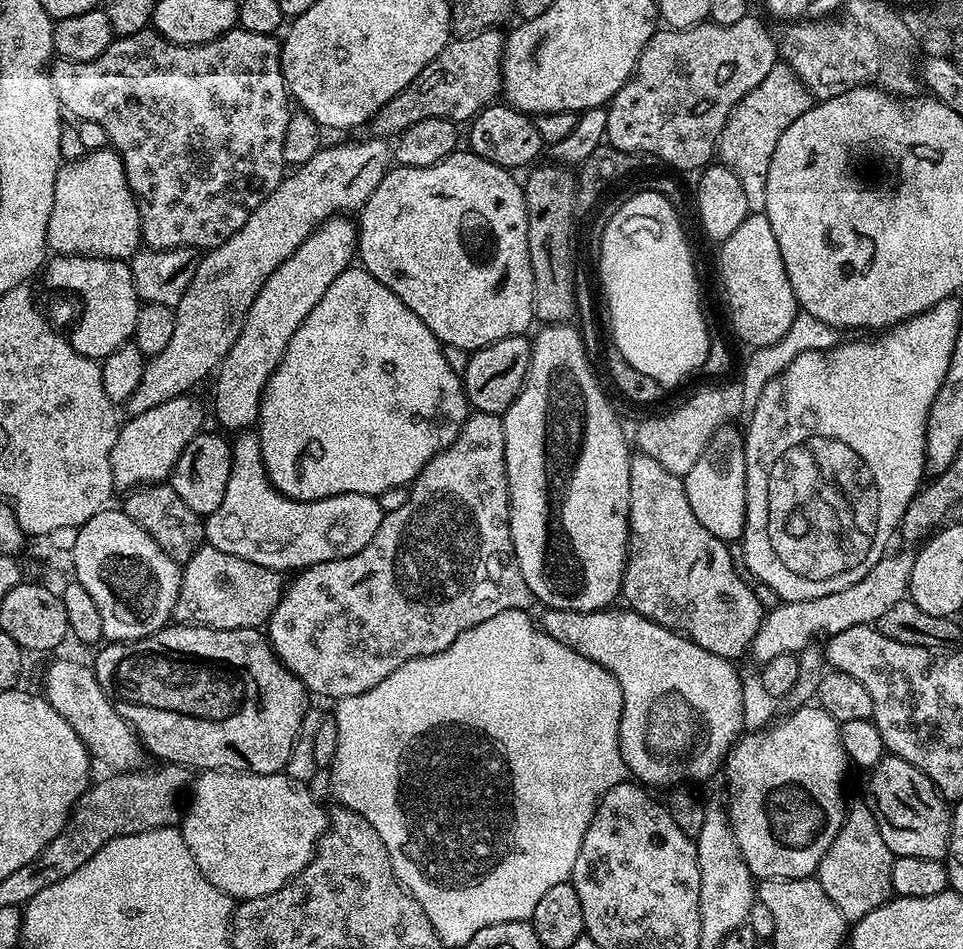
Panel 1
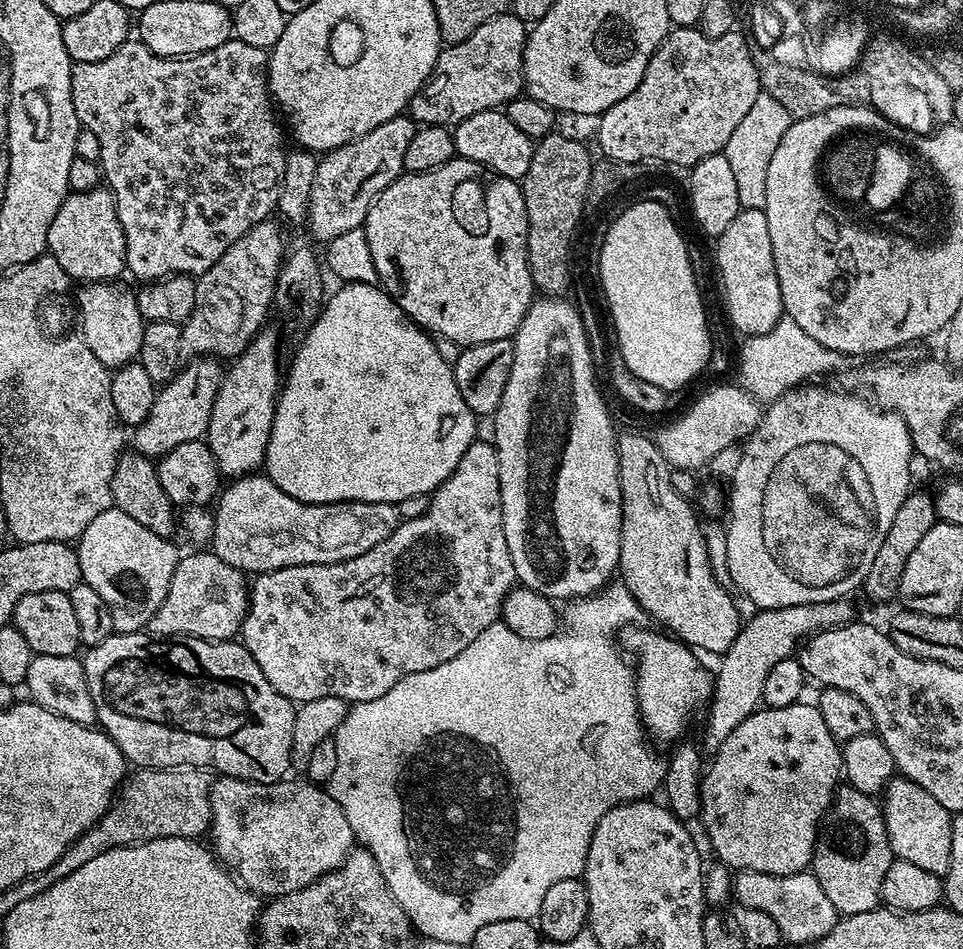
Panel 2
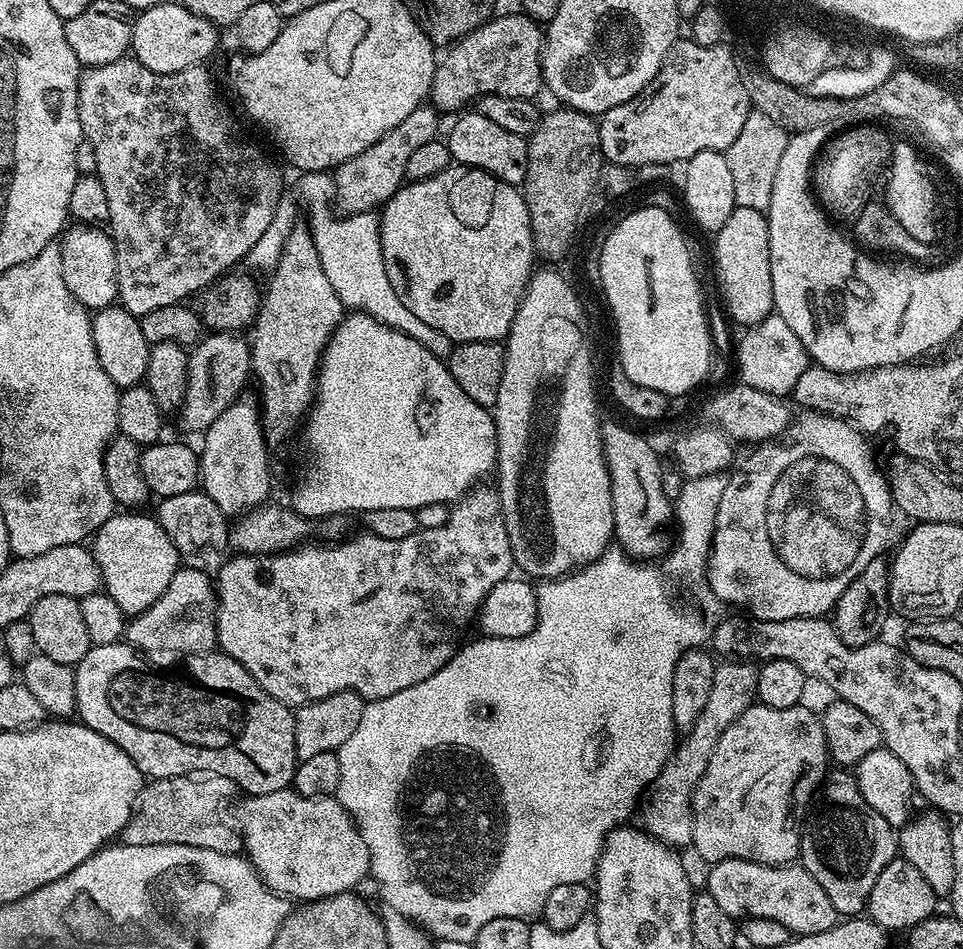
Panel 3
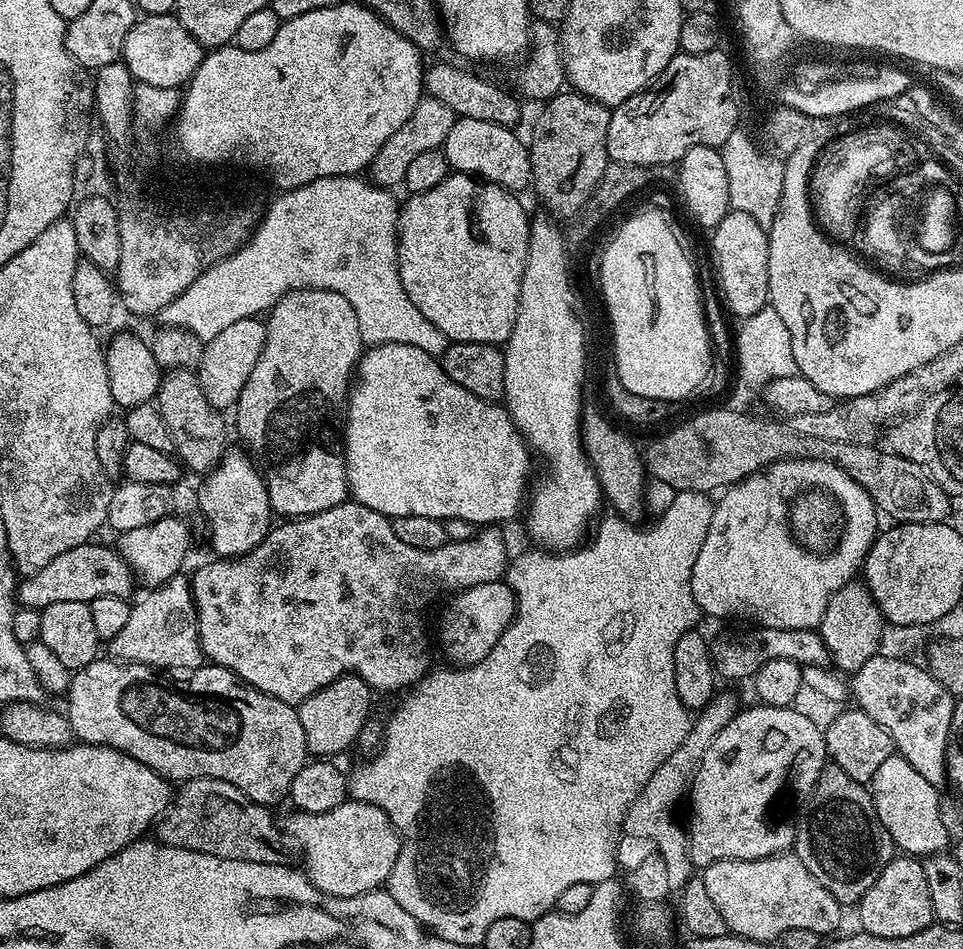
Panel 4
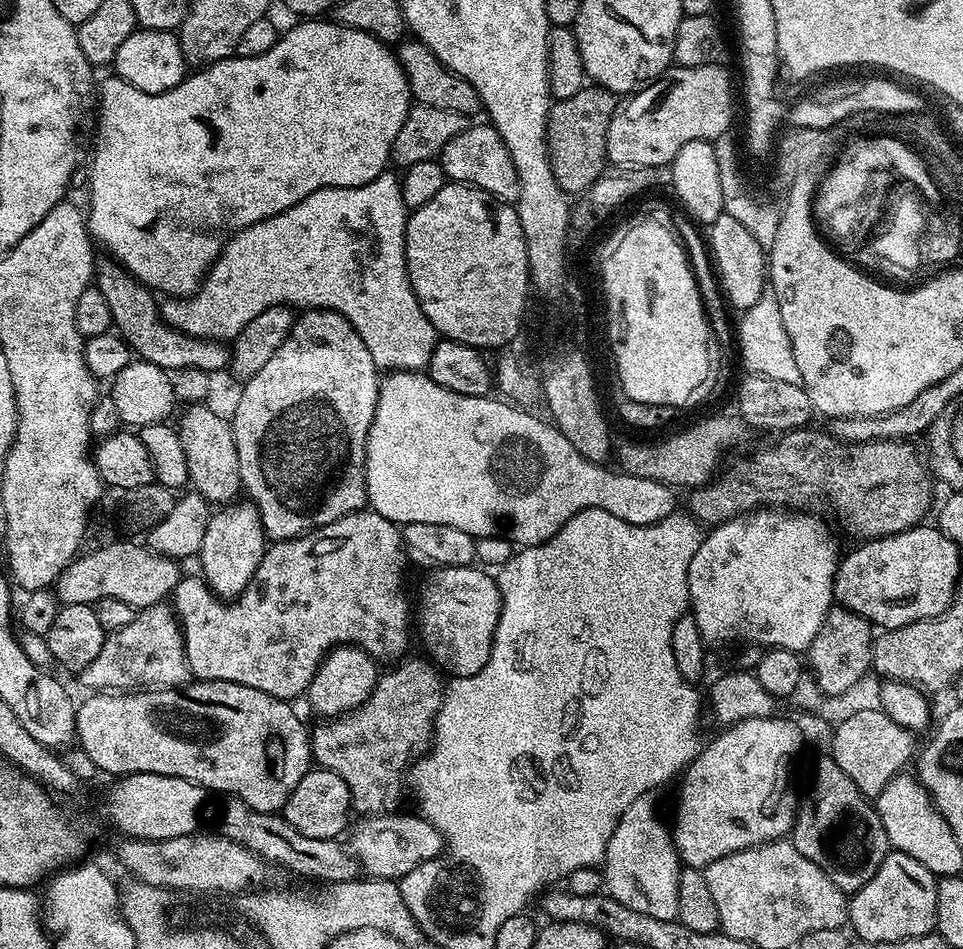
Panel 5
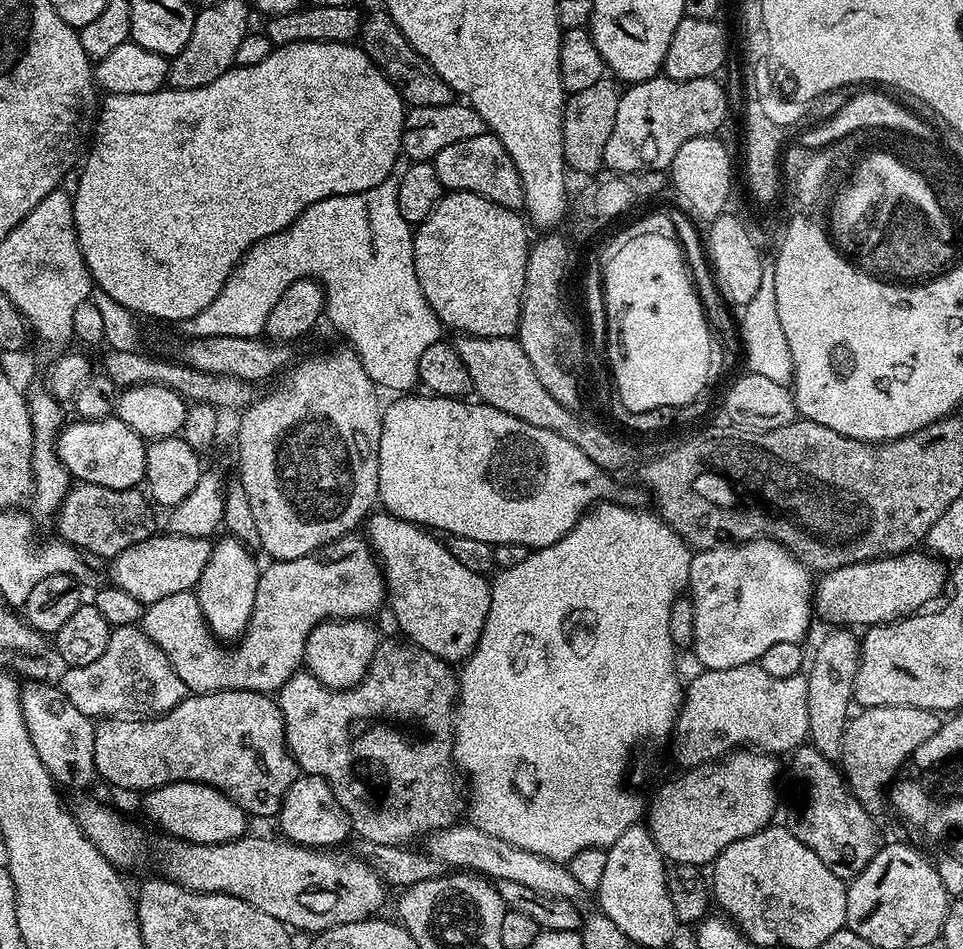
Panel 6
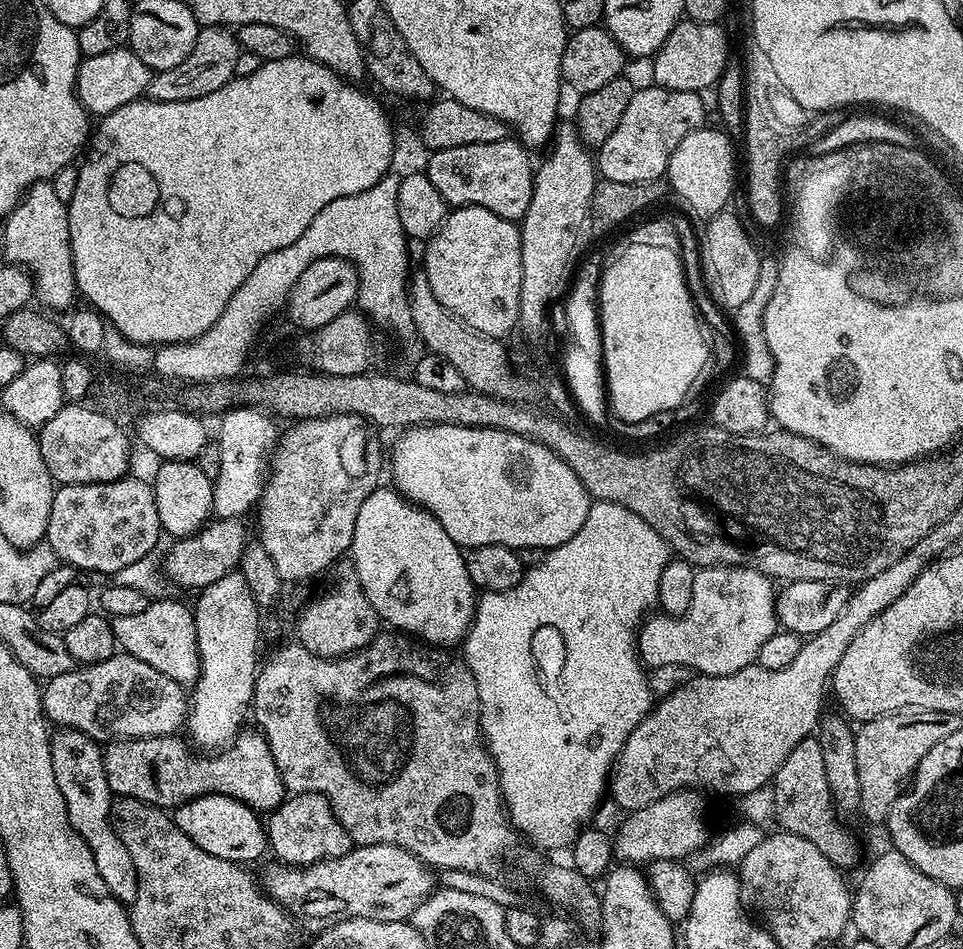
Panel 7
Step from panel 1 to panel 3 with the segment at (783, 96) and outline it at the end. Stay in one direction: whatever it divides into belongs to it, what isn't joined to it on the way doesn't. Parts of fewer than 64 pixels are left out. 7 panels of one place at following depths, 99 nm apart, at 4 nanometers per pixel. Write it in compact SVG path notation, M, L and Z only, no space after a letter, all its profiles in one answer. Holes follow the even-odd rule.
M755 110L749 111L738 138L734 138L734 143L724 153L734 181L736 207L767 213L770 194L774 194L774 174L778 170L778 161L782 159L782 150L788 145L788 137L789 133L778 126L774 118L766 118L766 114Z

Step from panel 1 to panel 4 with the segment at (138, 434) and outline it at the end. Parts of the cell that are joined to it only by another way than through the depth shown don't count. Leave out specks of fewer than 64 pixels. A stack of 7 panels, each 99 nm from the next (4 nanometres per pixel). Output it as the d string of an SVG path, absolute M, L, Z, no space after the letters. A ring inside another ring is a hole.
M254 316L242 318L242 322L233 322L217 337L205 343L198 375L202 394L206 394L211 408L225 410L235 405L242 394L242 386L246 386L246 378L250 378L250 370L254 370L254 362L258 362L258 354L262 354L267 329L268 325L263 319Z

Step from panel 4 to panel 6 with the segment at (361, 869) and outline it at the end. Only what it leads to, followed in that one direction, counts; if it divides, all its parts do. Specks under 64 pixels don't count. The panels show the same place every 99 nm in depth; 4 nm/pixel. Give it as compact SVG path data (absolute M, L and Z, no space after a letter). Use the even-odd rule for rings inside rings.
M460 827L441 828L440 831L431 833L426 840L427 855L440 861L441 865L448 867L449 864L452 867L449 869L467 870L492 882L497 880L518 882L522 886L530 886L530 890L538 890L538 894L561 896L570 901L575 901L581 895L578 882L574 882L570 870L563 863L556 863L553 860L535 856L524 849L516 848L505 840L481 831L478 827Z

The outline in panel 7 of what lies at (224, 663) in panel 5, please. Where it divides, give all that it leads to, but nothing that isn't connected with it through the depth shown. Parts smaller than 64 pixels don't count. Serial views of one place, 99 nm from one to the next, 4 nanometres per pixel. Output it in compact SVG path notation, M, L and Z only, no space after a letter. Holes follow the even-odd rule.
M153 599L142 614L130 618L111 617L114 638L129 656L146 662L146 666L154 666L154 670L166 674L166 678L185 686L195 685L200 677L200 655L193 609L180 600L164 599Z

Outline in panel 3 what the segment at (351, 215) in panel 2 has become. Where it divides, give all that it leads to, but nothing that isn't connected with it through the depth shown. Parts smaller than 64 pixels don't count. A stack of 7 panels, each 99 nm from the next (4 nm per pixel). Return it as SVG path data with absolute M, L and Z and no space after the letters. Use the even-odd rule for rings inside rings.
M431 106L415 108L406 122L398 122L390 134L382 134L374 146L366 146L362 154L354 154L334 170L336 194L334 204L341 213L370 212L379 209L405 183L406 161L425 142L437 139L441 113Z

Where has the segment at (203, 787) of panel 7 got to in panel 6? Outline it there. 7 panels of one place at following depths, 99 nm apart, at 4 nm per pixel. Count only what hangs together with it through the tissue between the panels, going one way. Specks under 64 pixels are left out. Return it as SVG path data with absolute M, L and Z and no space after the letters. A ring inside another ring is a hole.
M230 688L227 692L206 692L203 694L190 694L188 697L169 712L157 715L155 718L104 718L94 728L94 766L97 777L101 781L109 780L116 788L129 788L137 794L145 790L160 788L164 784L173 784L183 780L193 780L195 784L209 784L224 792L249 817L272 816L275 817L280 810L280 804L288 792L288 787L298 775L296 761L288 751L288 739L284 737L284 715L280 712L280 705L271 695L262 692L244 692L241 688Z

